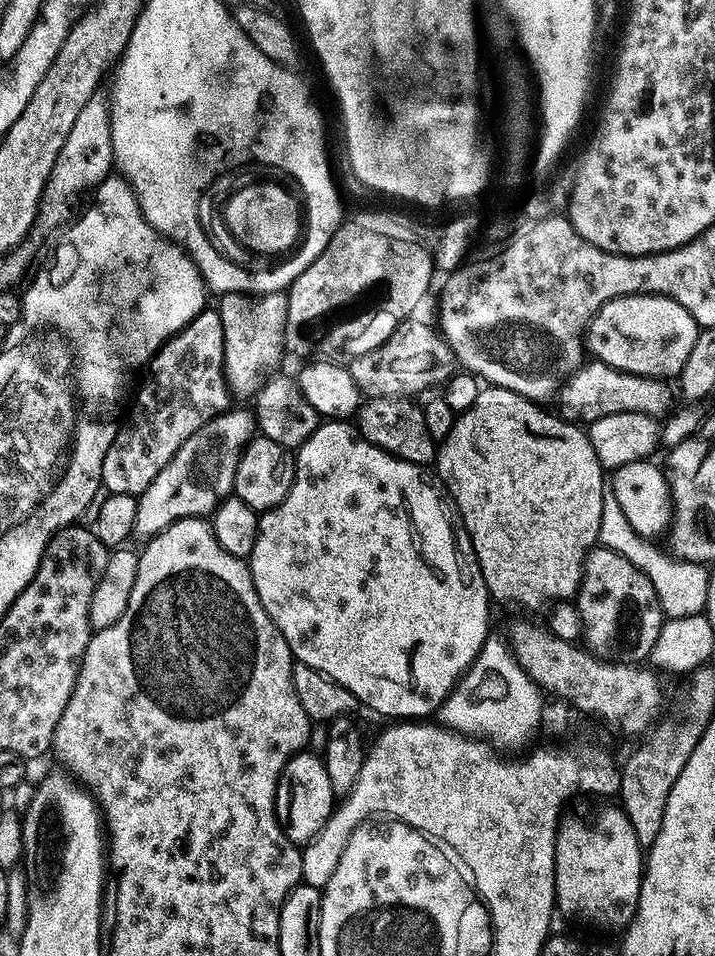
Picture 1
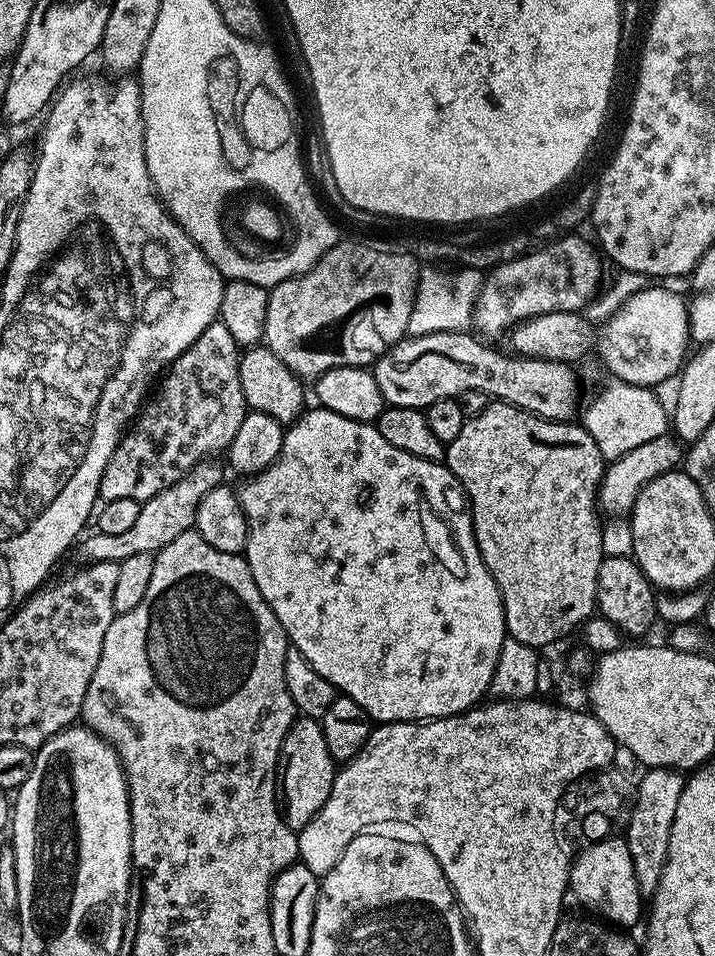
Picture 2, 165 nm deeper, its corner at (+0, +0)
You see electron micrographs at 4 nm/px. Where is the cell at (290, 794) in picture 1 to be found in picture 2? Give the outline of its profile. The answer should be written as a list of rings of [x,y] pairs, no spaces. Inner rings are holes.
[[[301,715],[299,719],[293,719],[284,733],[284,743],[280,745],[282,771],[278,776],[282,789],[282,815],[293,830],[304,828],[310,817],[324,804],[334,775],[334,761],[328,753],[320,720],[306,715]]]

